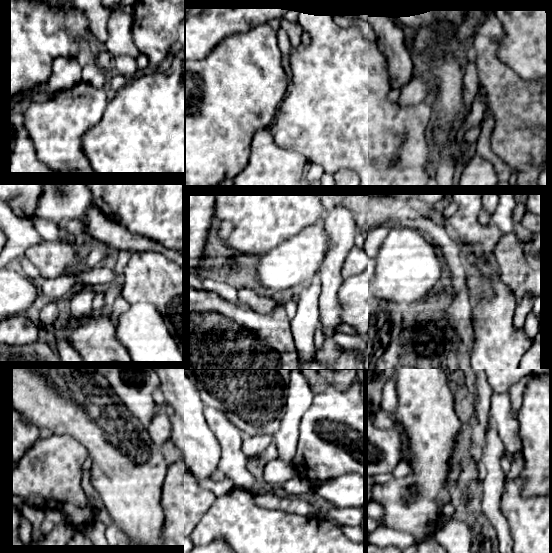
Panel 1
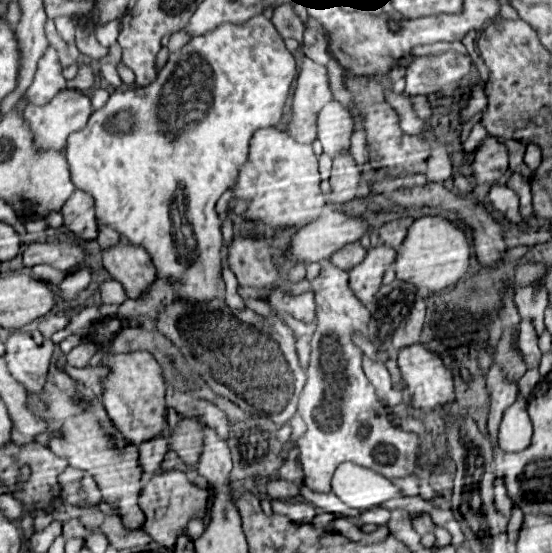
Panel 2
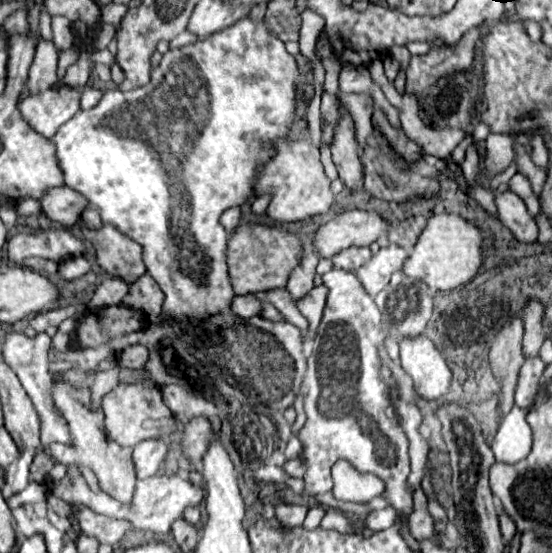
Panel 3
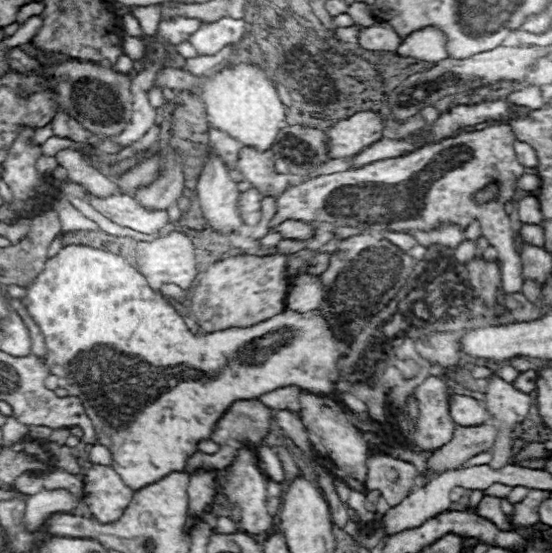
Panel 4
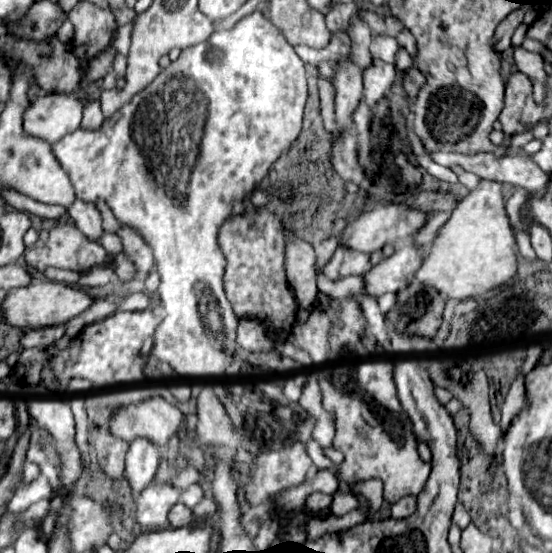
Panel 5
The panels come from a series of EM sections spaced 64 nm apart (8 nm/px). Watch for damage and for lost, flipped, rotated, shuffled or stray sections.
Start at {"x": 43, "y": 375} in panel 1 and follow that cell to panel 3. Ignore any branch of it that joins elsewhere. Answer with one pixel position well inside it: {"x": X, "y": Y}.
{"x": 113, "y": 466}

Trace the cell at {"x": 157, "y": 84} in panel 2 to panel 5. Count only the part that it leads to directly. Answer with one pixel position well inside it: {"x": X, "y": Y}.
{"x": 171, "y": 167}

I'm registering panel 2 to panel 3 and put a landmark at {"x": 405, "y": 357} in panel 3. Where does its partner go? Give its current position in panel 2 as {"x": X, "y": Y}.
{"x": 402, "y": 359}

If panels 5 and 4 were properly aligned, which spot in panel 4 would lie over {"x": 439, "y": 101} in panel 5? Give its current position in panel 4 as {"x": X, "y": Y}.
{"x": 85, "y": 114}

